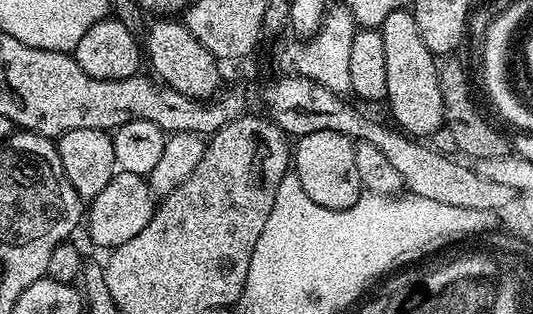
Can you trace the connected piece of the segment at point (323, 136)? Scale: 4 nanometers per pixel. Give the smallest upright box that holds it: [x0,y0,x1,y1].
[290,131,362,210]

